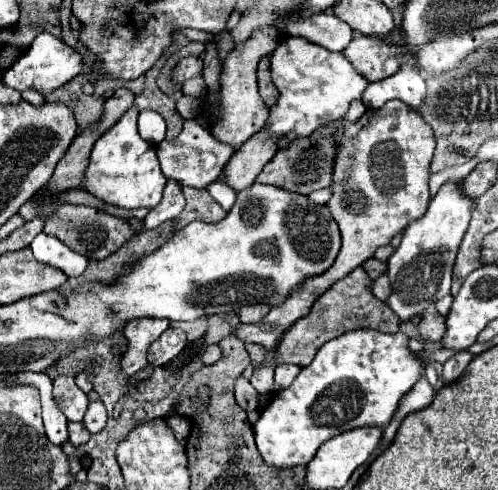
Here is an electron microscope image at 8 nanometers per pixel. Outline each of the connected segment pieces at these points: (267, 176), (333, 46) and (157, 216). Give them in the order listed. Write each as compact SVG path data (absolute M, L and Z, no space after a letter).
M320 130L308 138L292 140L286 150L278 150L276 156L258 174L258 184L270 184L288 192L310 194L332 184L332 164L334 164L334 136L320 138Z
M322 12L322 16L312 16L310 20L298 20L298 24L290 24L290 32L286 34L302 36L328 48L330 52L344 50L354 38L354 30L332 12Z
M168 180L164 188L164 198L156 208L148 212L148 216L144 218L144 228L146 230L158 228L162 222L176 218L184 210L184 206L186 206L186 200L182 194L182 184L178 184L176 180Z

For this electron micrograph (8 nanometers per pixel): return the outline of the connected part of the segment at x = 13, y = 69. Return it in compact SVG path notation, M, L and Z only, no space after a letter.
M42 32L36 36L36 40L30 44L30 48L26 48L26 52L4 72L4 84L22 92L26 88L36 88L38 92L46 94L62 84L66 84L68 80L72 80L78 72L82 70L82 56L78 52L74 52L72 48L68 48L66 44L62 44L60 38L50 36L48 32Z

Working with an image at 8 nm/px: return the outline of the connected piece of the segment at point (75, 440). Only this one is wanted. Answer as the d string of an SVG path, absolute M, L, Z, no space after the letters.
M70 422L68 424L68 434L70 434L70 442L74 446L82 446L82 444L86 444L90 440L90 432L86 432L82 422Z

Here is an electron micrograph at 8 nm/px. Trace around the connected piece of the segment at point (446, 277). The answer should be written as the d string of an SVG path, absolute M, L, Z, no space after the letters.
M444 184L430 200L426 214L404 230L402 242L390 256L386 270L392 284L392 294L386 304L402 322L424 314L436 300L450 292L454 256L458 254L458 244L470 224L470 208L474 208L474 204L472 200L466 200L466 196L458 196L458 184Z

